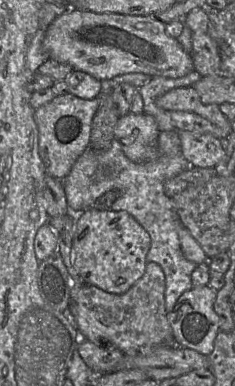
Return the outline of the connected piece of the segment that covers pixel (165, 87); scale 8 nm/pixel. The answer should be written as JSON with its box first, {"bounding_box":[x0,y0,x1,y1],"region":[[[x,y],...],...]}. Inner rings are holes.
{"bounding_box":[63,70,202,313],"region":[[[195,70],[179,78],[152,77],[138,89],[144,103],[144,113],[153,116],[157,122],[159,134],[159,156],[145,163],[134,163],[122,151],[120,142],[113,139],[105,151],[93,150],[90,147],[77,159],[69,174],[63,179],[63,186],[69,210],[81,213],[92,208],[92,204],[109,191],[118,193],[118,197],[105,210],[126,211],[147,231],[151,238],[151,246],[147,261],[157,263],[165,275],[165,308],[170,313],[180,296],[192,289],[191,275],[197,264],[188,260],[182,250],[179,240],[180,219],[175,209],[173,199],[164,192],[164,184],[169,179],[191,167],[181,152],[179,131],[171,120],[170,112],[159,108],[156,100],[162,94],[179,87],[192,86],[202,76]],[[148,214],[155,216],[155,221],[147,221]]]}

